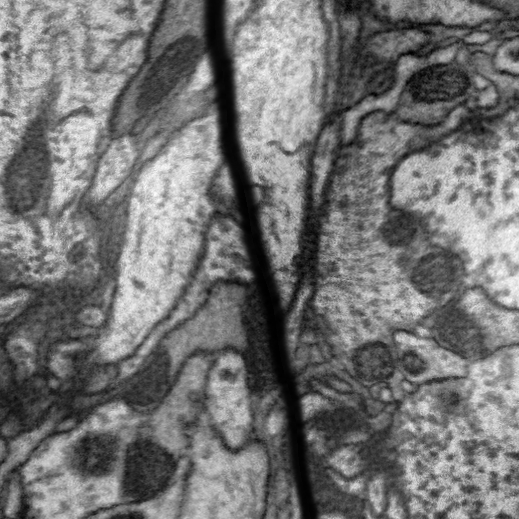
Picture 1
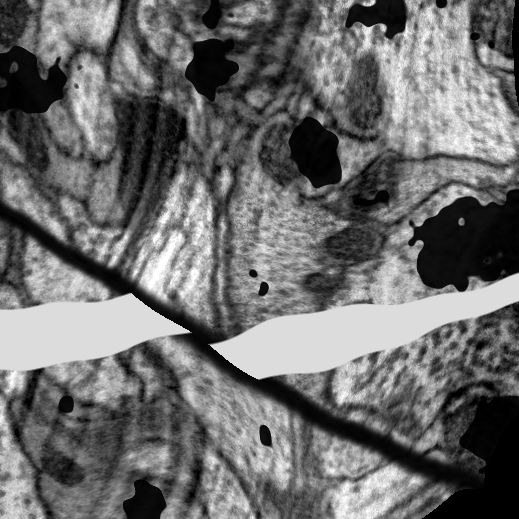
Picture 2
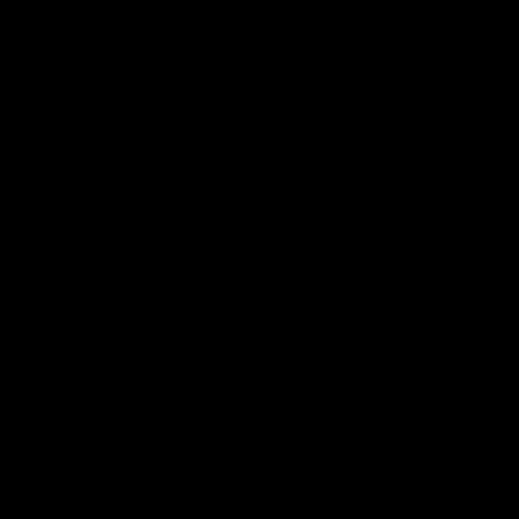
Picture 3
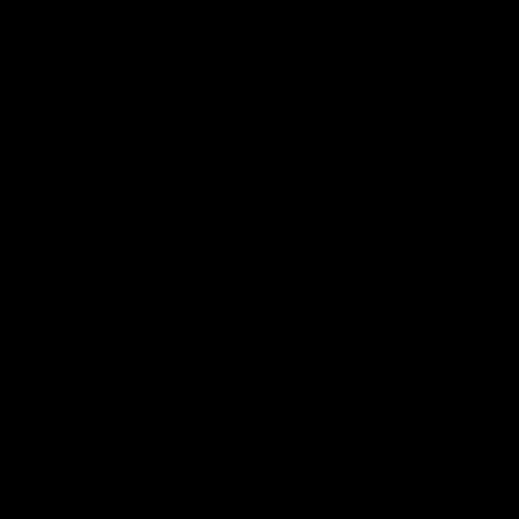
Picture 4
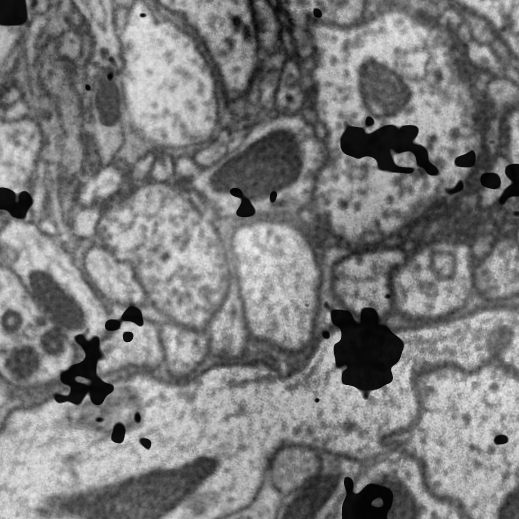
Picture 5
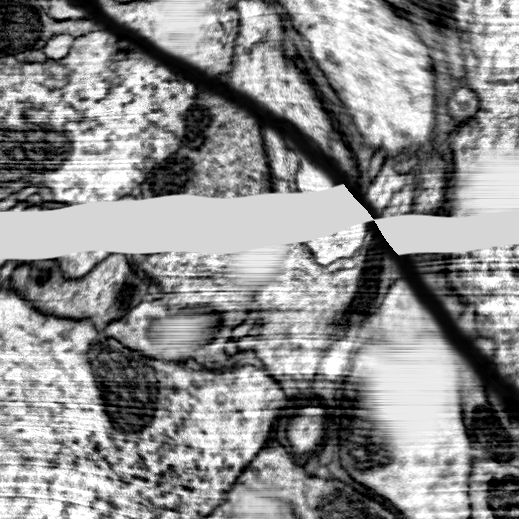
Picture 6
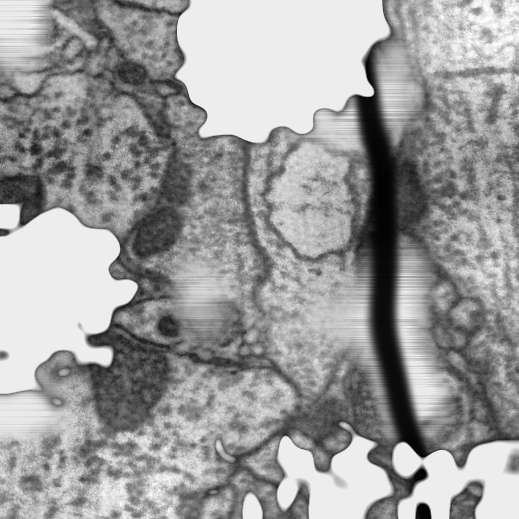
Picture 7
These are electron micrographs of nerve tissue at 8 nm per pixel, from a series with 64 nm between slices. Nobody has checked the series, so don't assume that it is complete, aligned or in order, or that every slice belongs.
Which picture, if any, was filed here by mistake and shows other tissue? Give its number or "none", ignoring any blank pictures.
5

